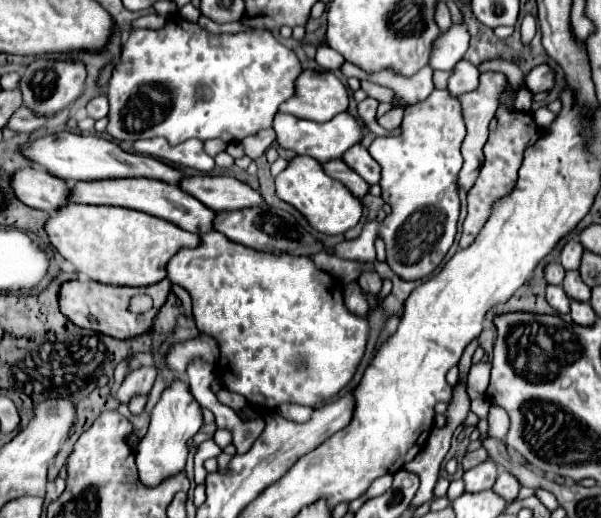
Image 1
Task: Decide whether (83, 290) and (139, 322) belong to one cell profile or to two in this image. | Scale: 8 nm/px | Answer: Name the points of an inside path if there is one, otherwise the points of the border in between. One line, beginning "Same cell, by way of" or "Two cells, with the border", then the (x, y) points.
Same cell, by way of (132, 325)

